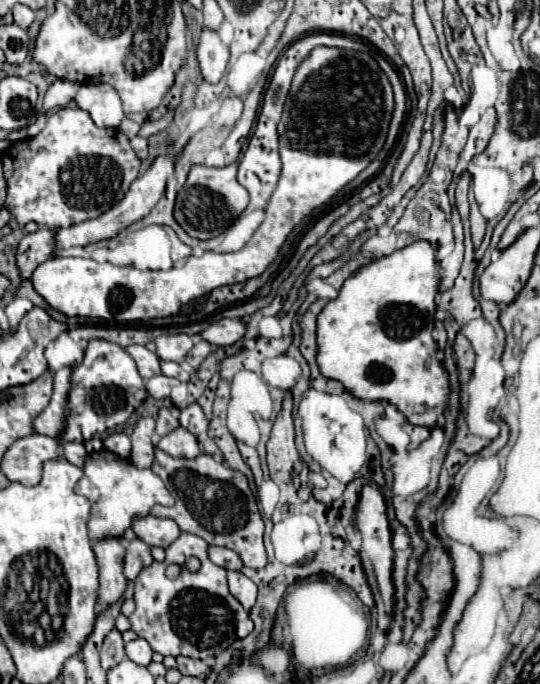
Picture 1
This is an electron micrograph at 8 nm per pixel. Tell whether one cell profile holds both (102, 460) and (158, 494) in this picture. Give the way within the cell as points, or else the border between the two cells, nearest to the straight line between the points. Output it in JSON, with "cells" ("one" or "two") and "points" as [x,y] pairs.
{"cells":"one","points":[[135,478]]}

